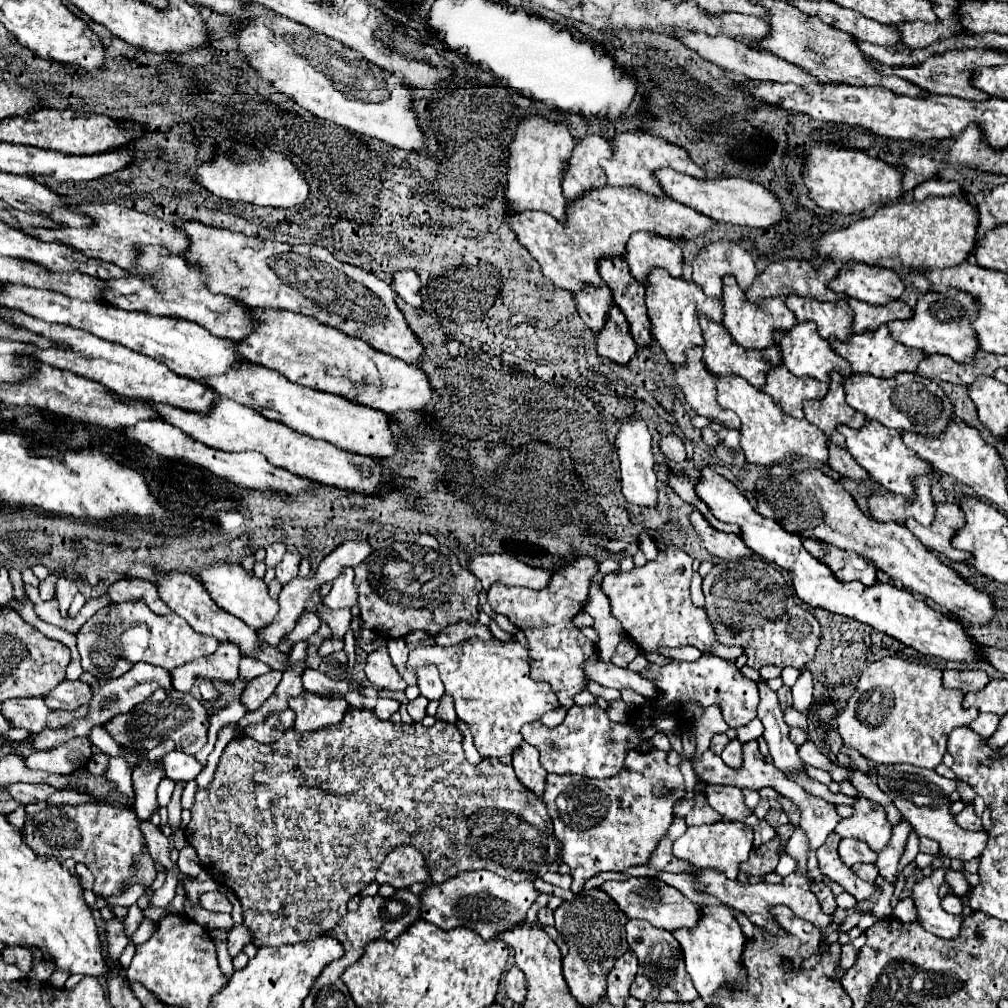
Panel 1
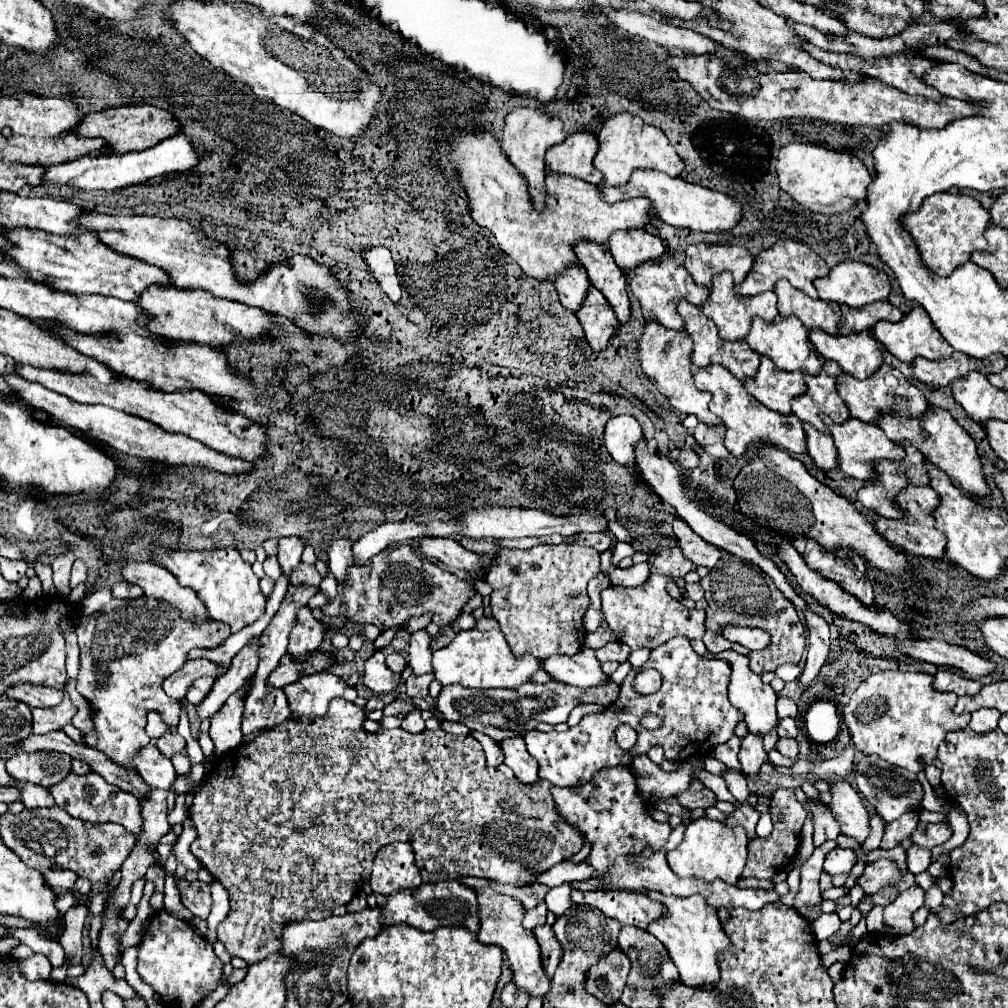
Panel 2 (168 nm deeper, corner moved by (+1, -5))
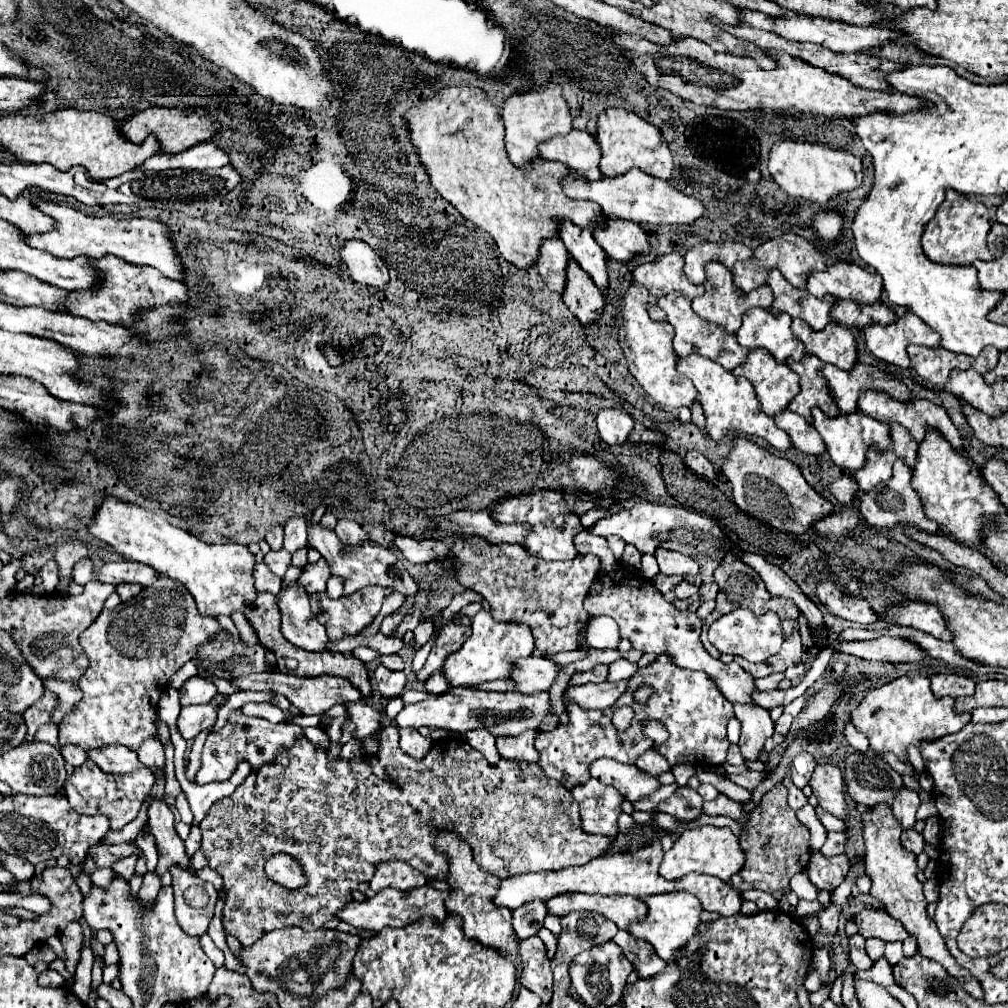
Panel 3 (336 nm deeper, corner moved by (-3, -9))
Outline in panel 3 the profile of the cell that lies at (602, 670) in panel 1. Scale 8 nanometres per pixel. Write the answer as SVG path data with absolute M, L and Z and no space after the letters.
M531 655L529 659L519 659L517 667L513 667L513 675L509 679L515 683L517 693L537 693L547 691L559 673L559 665L547 661L545 657Z

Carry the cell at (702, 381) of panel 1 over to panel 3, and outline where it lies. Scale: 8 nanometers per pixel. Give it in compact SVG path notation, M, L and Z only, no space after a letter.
M631 285L627 295L623 297L623 323L619 329L619 345L625 353L629 373L639 381L639 385L645 389L647 395L651 395L655 401L679 409L679 407L691 407L693 401L697 401L697 391L693 383L681 375L675 369L677 355L673 353L673 327L665 321L653 321L645 309L647 301L647 289L641 285Z

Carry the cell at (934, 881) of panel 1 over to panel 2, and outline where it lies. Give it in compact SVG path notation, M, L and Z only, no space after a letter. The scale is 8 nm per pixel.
M913 885L899 893L899 897L885 907L885 923L895 929L895 933L905 935L915 929L913 913L925 903L925 889Z

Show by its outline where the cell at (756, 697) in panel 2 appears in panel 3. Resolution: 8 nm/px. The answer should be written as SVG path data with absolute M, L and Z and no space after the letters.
M581 531L575 535L575 547L579 553L593 553L601 559L597 581L601 583L601 591L589 591L585 597L585 611L589 615L607 615L613 617L619 625L621 637L627 637L635 649L641 649L643 653L653 655L667 655L677 667L691 669L691 671L703 671L717 683L717 689L731 701L731 703L753 703L751 693L755 691L753 677L745 673L737 663L723 663L719 659L713 659L703 643L699 641L701 633L701 619L697 613L691 611L677 611L673 603L665 601L663 595L653 587L651 581L643 581L639 573L627 573L619 569L615 573L615 559L611 561L611 549L605 543L605 537L597 537L589 531Z

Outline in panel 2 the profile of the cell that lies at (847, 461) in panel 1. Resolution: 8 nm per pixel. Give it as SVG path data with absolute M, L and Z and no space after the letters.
M803 423L803 425L807 433L807 451L813 457L815 465L819 469L835 469L837 467L837 447L833 445L833 439L817 431L809 423Z

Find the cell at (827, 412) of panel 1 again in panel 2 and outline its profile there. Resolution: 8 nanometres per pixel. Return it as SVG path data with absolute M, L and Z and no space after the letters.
M827 361L823 365L823 371L819 375L805 375L807 393L799 399L793 399L793 413L805 421L811 423L815 429L829 435L829 427L821 421L821 413L829 415L835 423L845 423L851 415L845 407L845 401L837 395L835 381L837 375L841 375L841 367L837 363Z

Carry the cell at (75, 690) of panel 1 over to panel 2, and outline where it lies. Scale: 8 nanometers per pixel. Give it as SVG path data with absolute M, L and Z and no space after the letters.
M17 685L5 691L7 697L27 703L29 707L57 707L63 701L63 691L51 687L31 687L31 685Z

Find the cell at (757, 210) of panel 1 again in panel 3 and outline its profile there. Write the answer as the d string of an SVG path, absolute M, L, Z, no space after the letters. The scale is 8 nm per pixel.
M629 169L625 175L617 175L613 179L603 177L597 181L581 179L581 175L571 171L563 179L563 189L567 197L589 199L597 203L607 217L619 217L639 225L645 225L645 223L647 225L687 225L687 223L695 223L705 213L705 207L701 201L683 195L681 191L673 189L671 183L645 175L643 171L637 171L637 169Z

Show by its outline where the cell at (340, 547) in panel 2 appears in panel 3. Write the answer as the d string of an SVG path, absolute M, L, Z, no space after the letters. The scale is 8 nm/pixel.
M337 519L335 533L343 543L349 543L349 545L359 545L359 543L367 541L367 533L361 529L359 523L355 523L351 519Z

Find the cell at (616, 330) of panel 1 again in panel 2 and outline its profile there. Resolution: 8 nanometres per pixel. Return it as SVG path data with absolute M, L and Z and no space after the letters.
M595 287L589 289L585 303L577 311L577 317L579 317L579 323L585 331L589 347L593 351L607 349L609 341L617 333L619 321L613 315L613 309L609 307L609 301Z

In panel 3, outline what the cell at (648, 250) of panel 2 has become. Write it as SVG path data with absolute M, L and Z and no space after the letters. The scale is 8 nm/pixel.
M605 219L605 227L593 227L593 237L603 251L617 261L627 261L639 253L649 253L647 233L637 223Z

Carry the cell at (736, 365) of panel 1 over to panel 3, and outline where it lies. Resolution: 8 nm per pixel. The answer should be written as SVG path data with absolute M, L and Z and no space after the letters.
M671 291L669 295L663 295L657 305L665 311L667 321L669 321L669 323L673 325L673 329L675 329L673 351L675 351L677 357L687 357L689 351L691 351L691 347L697 347L697 351L699 351L703 357L707 357L707 359L719 363L719 365L721 365L723 369L727 369L727 371L731 371L733 367L737 367L737 365L741 365L741 363L745 361L745 357L747 357L749 351L745 351L745 347L741 347L741 345L737 343L735 335L729 335L729 333L721 331L719 325L701 319L701 317L691 309L691 299L689 299L689 297L683 297L681 293Z

